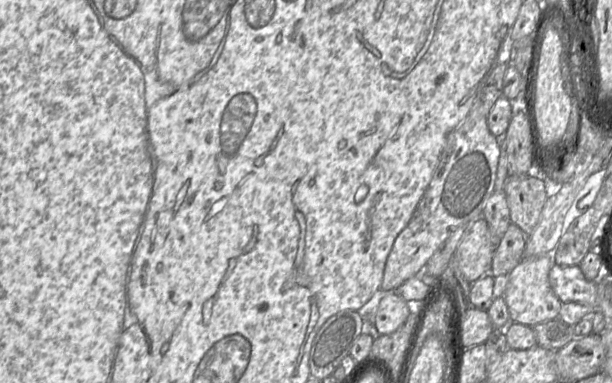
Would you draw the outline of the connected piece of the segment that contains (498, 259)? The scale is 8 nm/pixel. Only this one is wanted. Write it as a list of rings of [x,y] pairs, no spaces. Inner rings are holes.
[[[510,223],[492,257],[493,276],[509,275],[524,258],[527,238],[522,230]]]

